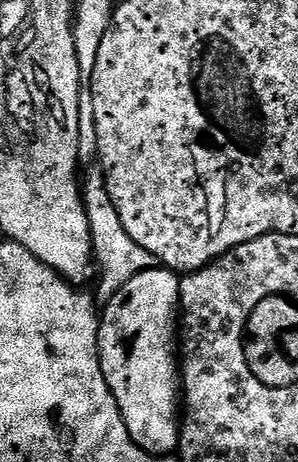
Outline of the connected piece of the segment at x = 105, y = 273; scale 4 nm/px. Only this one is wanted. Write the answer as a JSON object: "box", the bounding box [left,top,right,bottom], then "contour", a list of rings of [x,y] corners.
{"box":[81,168,158,306],"contour":[[[94,168],[87,174],[85,180],[83,177],[81,195],[84,198],[84,208],[87,210],[87,220],[91,224],[92,251],[98,267],[97,282],[100,276],[94,298],[99,305],[103,306],[138,273],[157,267],[158,261],[149,250],[138,245],[130,238],[130,234],[126,233],[125,227],[122,226],[121,216],[117,208],[113,206],[101,169]]]}

